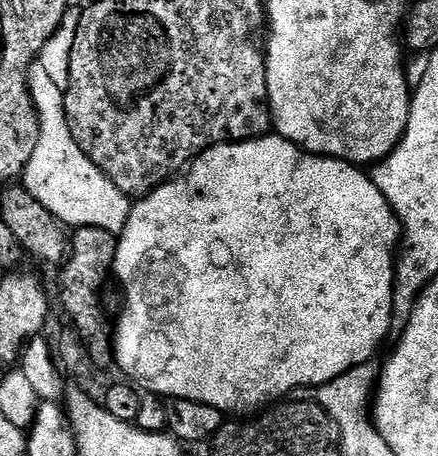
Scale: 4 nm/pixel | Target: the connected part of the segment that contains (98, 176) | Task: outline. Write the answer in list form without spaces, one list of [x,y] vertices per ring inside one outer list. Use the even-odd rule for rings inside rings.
[[[39,61],[29,67],[29,91],[32,93],[41,127],[35,152],[25,167],[22,186],[63,226],[72,229],[100,228],[121,234],[131,215],[133,202],[76,145],[66,117],[65,90],[44,64],[46,63]]]

